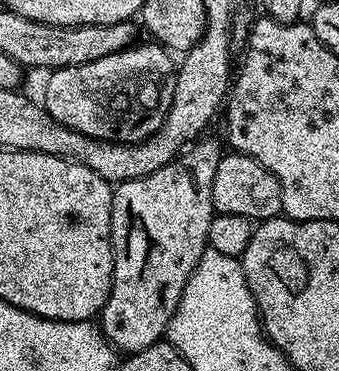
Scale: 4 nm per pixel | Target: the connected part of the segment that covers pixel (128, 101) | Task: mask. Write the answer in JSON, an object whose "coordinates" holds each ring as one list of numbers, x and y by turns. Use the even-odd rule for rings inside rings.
{"coordinates":[[137,42,126,50,106,54,106,58,97,58,95,62,86,62,82,66,55,69,44,84,44,108,55,120,62,122,62,126,70,126,70,130,78,130,95,140,110,140,119,137,119,132,126,131,128,127,138,127,151,112,159,110,160,103,162,108,166,98,171,97,177,70,174,60,172,64,169,49,155,42,147,43]]}

